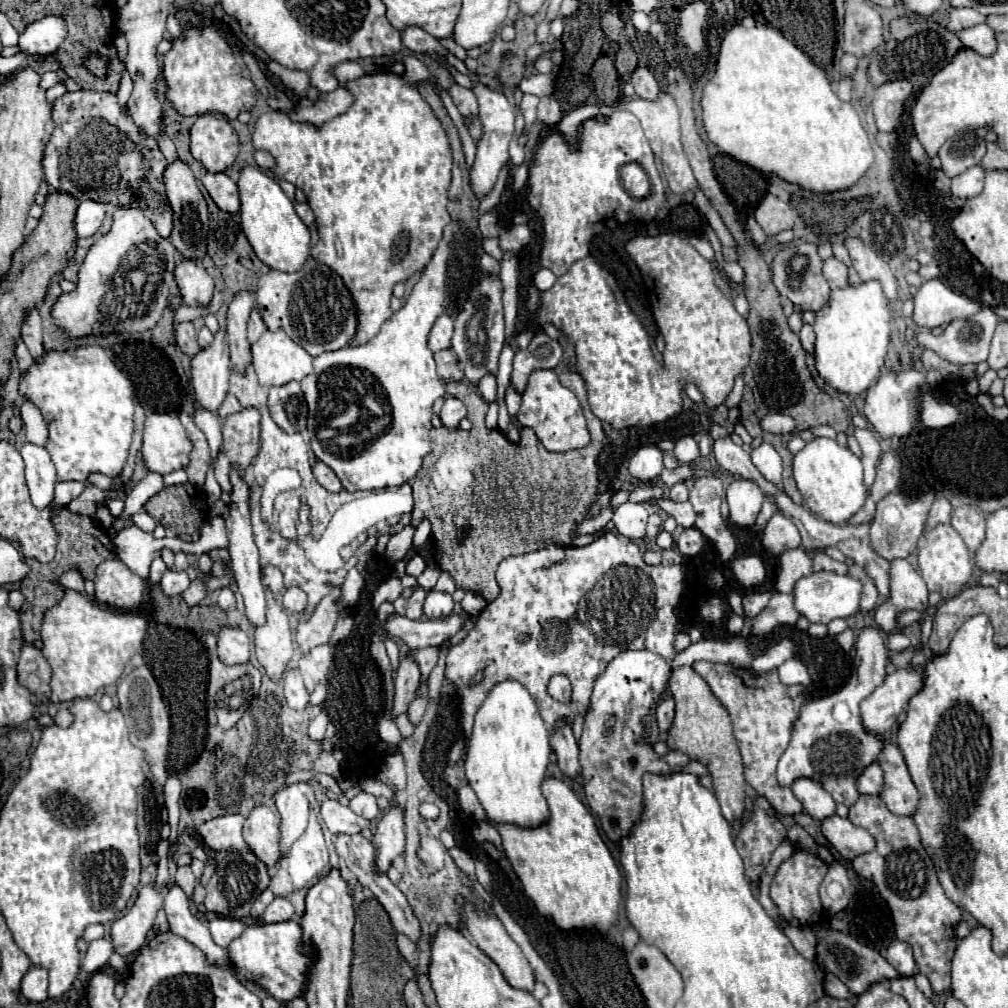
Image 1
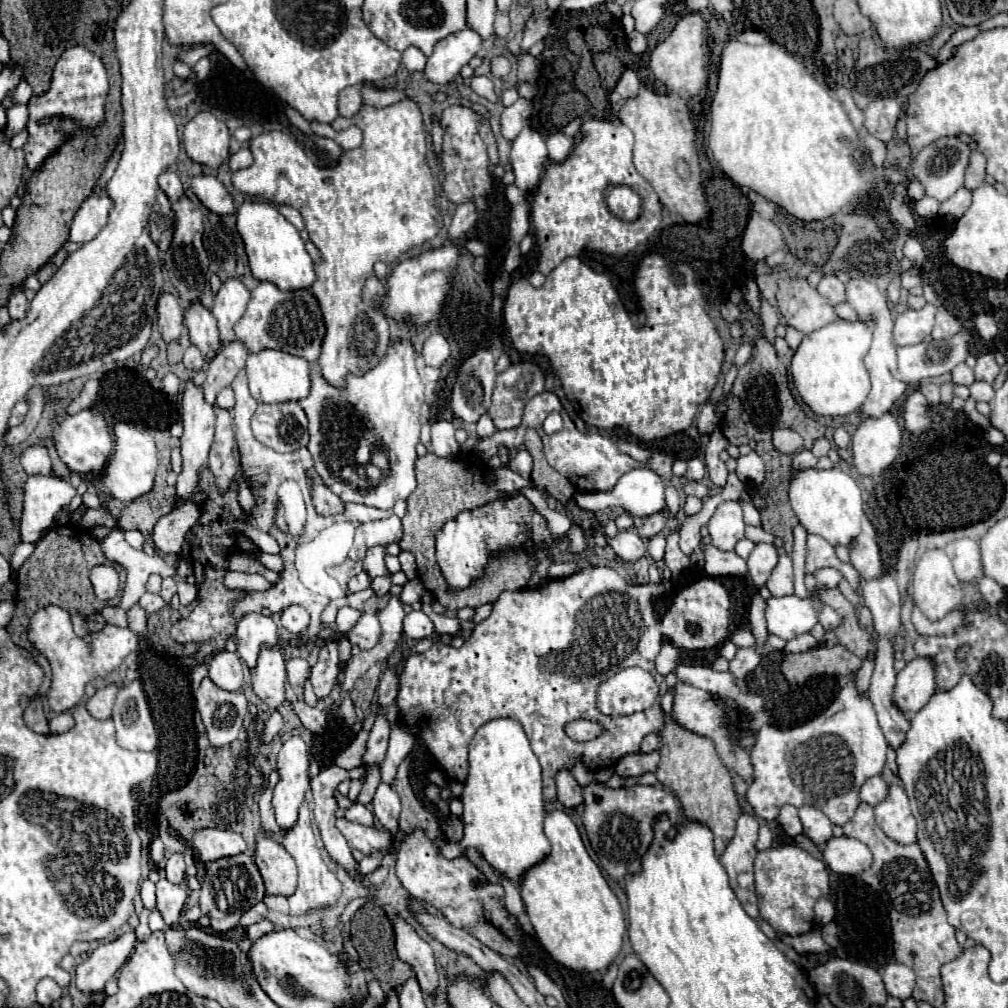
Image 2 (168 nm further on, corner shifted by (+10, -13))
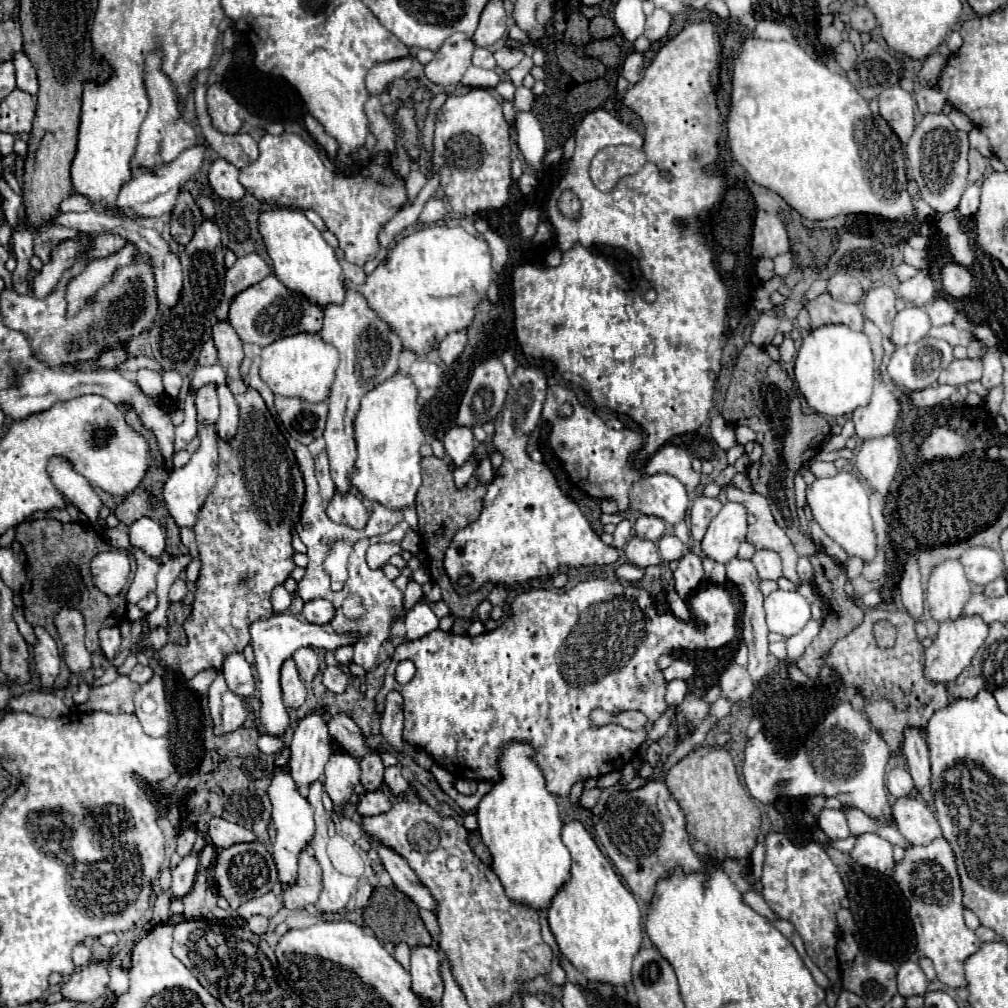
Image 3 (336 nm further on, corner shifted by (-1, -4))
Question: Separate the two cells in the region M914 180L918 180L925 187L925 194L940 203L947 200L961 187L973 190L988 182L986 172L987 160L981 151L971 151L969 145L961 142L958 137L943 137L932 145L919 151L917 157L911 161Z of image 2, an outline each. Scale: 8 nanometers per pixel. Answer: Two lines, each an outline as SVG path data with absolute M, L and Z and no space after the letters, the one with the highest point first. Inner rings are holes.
M943 137L936 140L932 145L926 146L919 151L917 157L911 161L914 180L918 180L925 187L925 194L940 203L947 200L957 190L964 187L964 178L969 166L971 148L958 137Z
M976 149L971 152L969 166L967 167L964 188L973 190L988 182L988 174L986 172L987 160L981 151Z

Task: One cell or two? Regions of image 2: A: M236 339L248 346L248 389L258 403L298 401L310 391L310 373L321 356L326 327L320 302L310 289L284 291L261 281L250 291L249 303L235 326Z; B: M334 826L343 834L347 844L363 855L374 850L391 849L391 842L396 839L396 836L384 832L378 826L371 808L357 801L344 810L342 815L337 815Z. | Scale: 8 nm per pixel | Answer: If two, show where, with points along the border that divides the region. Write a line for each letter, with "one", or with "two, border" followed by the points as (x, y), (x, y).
A: two, border (250, 353), (263, 348), (281, 349), (294, 356), (303, 357), (313, 366)
B: two, border (341, 815), (349, 821), (363, 825), (376, 824)

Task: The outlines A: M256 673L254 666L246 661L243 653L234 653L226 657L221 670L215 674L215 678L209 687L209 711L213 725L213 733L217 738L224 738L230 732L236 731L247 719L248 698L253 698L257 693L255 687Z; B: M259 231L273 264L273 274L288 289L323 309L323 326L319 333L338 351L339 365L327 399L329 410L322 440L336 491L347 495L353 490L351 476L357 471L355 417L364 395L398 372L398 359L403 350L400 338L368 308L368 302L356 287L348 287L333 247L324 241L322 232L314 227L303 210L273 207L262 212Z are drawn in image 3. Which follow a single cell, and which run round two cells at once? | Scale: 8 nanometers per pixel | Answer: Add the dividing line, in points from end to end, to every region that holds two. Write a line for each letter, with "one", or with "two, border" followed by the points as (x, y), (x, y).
A: two, border (221, 671), (227, 686), (238, 696), (246, 700)
B: two, border (348, 287), (341, 303), (330, 303), (323, 310)

